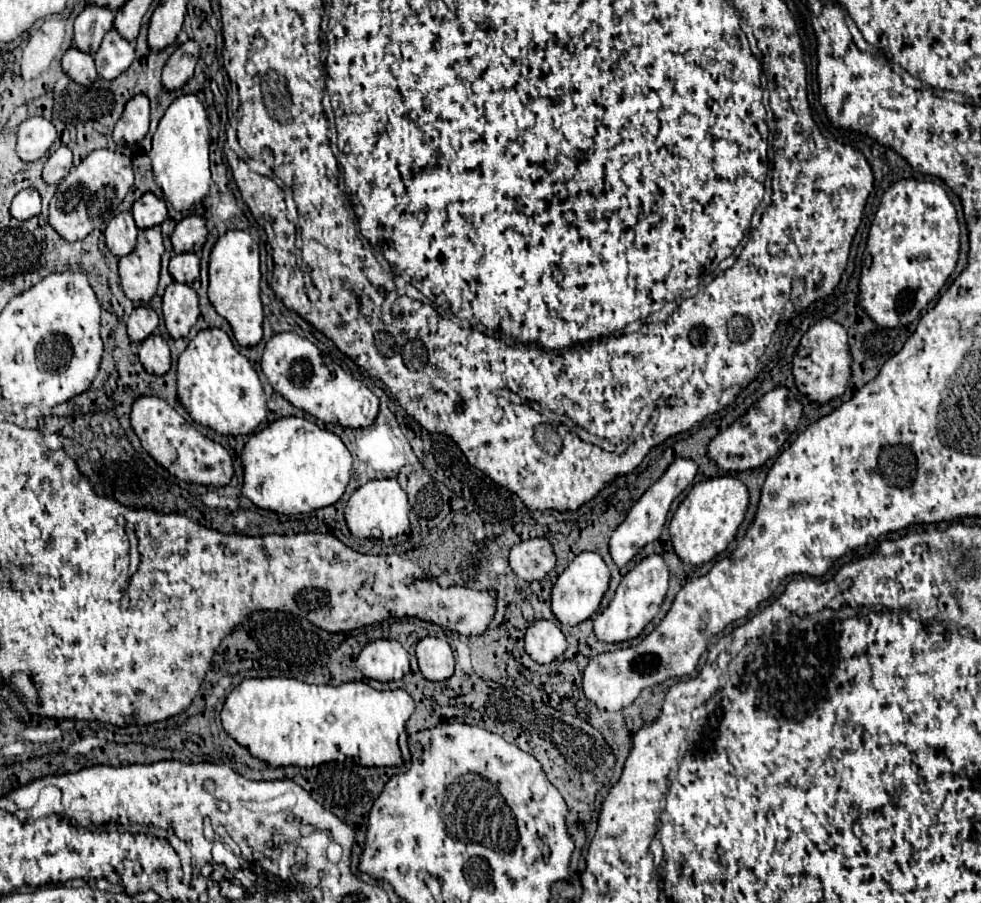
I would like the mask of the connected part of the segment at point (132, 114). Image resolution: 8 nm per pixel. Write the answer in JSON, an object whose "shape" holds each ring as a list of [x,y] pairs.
{"shape":[[[136,95],[126,103],[122,119],[116,123],[112,139],[116,145],[136,145],[148,133],[150,103],[146,97]]]}

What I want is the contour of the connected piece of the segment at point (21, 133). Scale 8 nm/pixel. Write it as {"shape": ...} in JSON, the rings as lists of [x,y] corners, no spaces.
{"shape":[[[30,117],[18,127],[18,145],[16,153],[22,161],[38,161],[42,159],[50,145],[56,139],[54,125],[44,117]]]}

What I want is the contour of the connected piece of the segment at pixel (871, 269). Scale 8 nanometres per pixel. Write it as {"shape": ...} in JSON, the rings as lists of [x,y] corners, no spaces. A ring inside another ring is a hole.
{"shape":[[[918,179],[894,183],[882,197],[864,253],[860,307],[866,315],[886,329],[912,323],[952,275],[960,249],[958,235],[956,209],[940,185]]]}

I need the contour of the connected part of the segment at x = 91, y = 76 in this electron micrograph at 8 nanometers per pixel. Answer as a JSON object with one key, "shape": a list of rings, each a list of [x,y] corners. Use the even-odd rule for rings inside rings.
{"shape":[[[70,47],[64,53],[64,57],[62,57],[62,69],[78,85],[90,85],[98,77],[92,55],[82,53],[82,51],[74,49],[74,47]]]}

